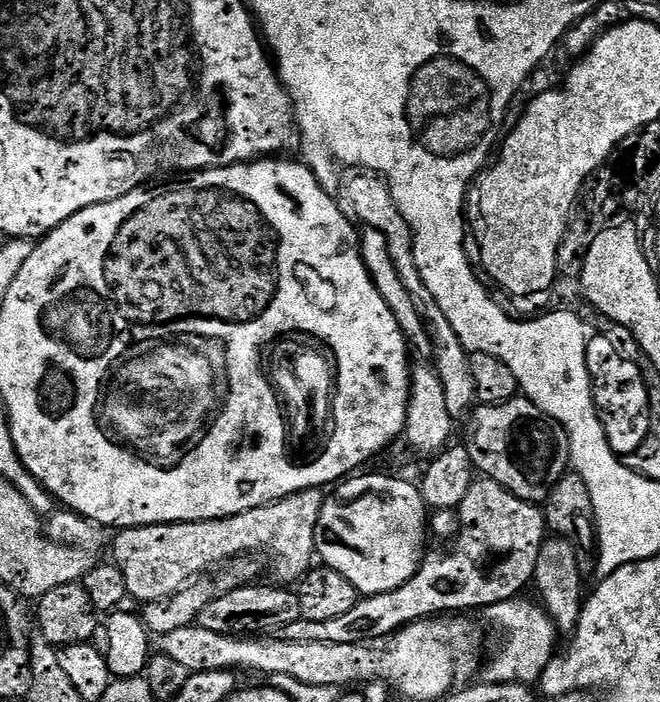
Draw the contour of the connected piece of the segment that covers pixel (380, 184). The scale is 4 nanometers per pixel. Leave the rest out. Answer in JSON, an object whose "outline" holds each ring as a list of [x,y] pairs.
{"outline":[[[360,172],[354,174],[346,188],[348,200],[352,206],[351,211],[366,222],[375,233],[384,236],[387,240],[387,249],[390,252],[391,261],[402,281],[402,286],[410,295],[410,300],[417,307],[418,314],[423,318],[424,327],[428,332],[428,338],[432,344],[432,364],[439,375],[446,395],[446,410],[449,411],[453,421],[460,422],[466,412],[475,403],[476,391],[474,390],[474,374],[470,369],[470,354],[461,344],[461,339],[454,332],[450,320],[442,313],[434,296],[427,289],[422,280],[421,271],[418,270],[417,259],[414,258],[413,232],[405,216],[398,210],[394,202],[393,194],[389,189],[387,180],[377,173]]]}

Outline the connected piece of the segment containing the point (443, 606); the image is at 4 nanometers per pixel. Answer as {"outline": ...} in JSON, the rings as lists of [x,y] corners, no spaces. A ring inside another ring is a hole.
{"outline":[[[487,478],[473,479],[466,498],[462,498],[458,509],[459,532],[454,543],[460,549],[457,552],[432,552],[425,555],[420,569],[398,590],[386,594],[366,596],[357,602],[354,610],[342,614],[339,618],[330,618],[327,622],[310,622],[301,619],[294,626],[282,629],[285,640],[294,642],[326,642],[327,644],[367,644],[385,639],[393,632],[399,632],[407,624],[414,624],[425,618],[436,618],[441,614],[464,614],[467,608],[487,610],[492,604],[515,600],[524,587],[533,583],[534,566],[538,566],[538,550],[542,550],[546,539],[546,525],[543,511],[529,500],[518,498],[508,484],[499,484]]]}

